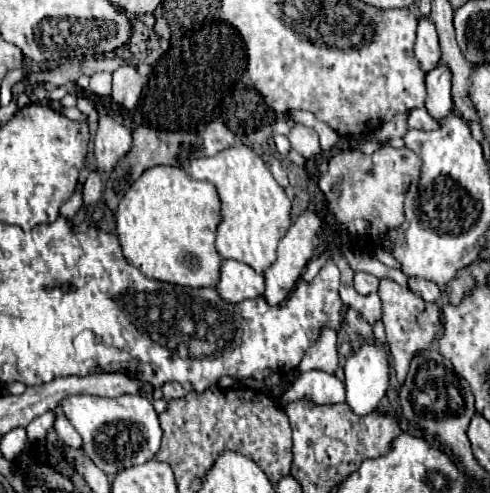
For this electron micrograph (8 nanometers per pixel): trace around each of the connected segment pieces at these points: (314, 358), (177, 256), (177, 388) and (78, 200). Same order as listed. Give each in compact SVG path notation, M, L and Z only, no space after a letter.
M324 329L320 339L310 347L310 353L298 365L300 373L310 369L320 369L326 373L336 373L338 369L338 351L336 351L336 333L332 329Z
M156 165L146 169L122 197L116 235L126 261L146 277L182 287L212 287L220 281L222 265L214 245L220 219L220 199L212 183L196 181L180 167Z
M166 383L161 389L166 401L176 399L176 397L184 397L184 395L186 395L186 391L182 389L182 385L178 385L178 383Z
M78 187L78 189L72 193L72 197L62 203L62 207L60 207L60 217L72 219L80 209L82 209L82 189Z

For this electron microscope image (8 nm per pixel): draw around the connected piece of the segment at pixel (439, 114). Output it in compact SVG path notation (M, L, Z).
M440 59L438 65L426 75L426 89L428 89L426 109L434 119L444 119L454 107L450 85L452 85L452 73Z

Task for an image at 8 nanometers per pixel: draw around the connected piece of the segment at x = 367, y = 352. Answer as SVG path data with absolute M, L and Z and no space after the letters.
M364 343L354 351L346 365L346 403L356 415L368 415L378 409L380 399L390 385L388 353L376 343Z

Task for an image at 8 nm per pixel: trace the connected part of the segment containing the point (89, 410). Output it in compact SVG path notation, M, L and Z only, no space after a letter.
M78 395L68 397L62 403L62 411L68 421L82 435L82 449L104 473L118 473L128 465L142 465L150 461L162 439L162 427L156 421L156 411L152 403L142 395L120 395L114 399Z

